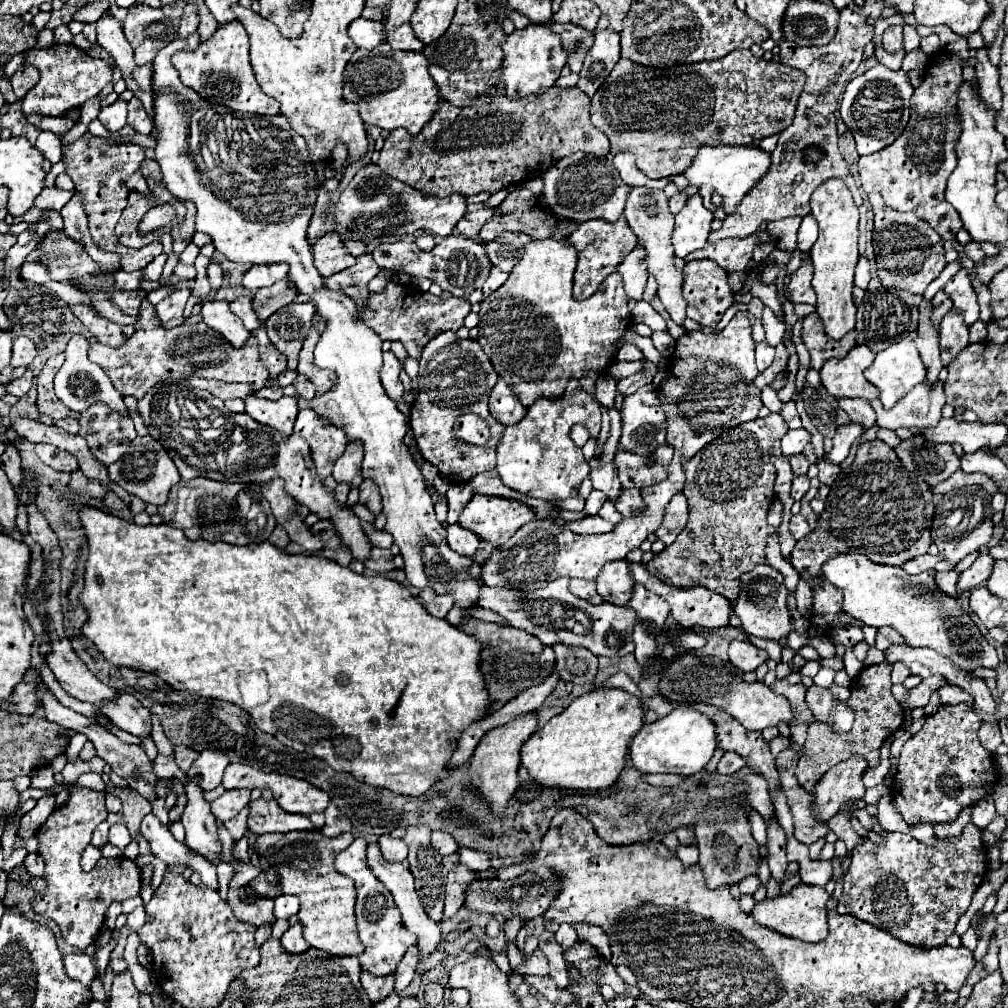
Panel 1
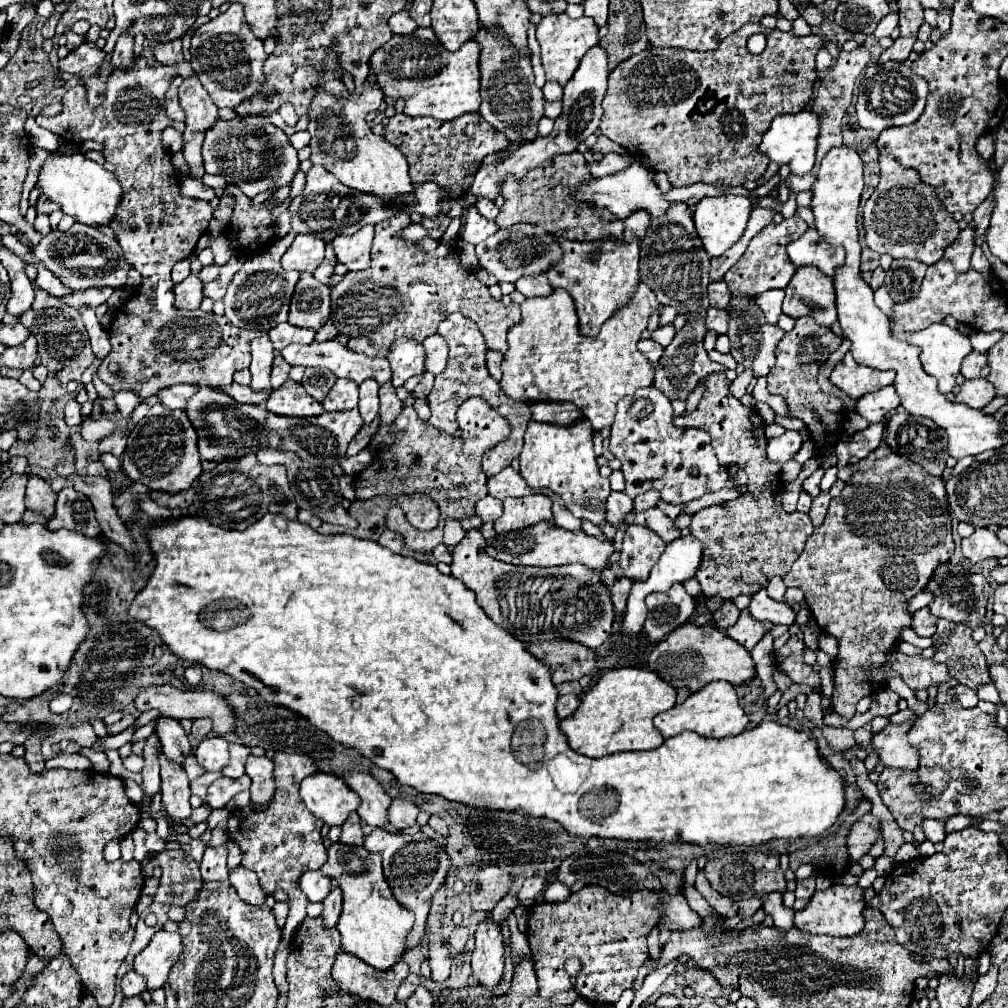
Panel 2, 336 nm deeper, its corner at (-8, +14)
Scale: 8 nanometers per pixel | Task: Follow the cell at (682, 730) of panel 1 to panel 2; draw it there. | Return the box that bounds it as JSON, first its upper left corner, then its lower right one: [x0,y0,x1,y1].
[654,680,750,738]

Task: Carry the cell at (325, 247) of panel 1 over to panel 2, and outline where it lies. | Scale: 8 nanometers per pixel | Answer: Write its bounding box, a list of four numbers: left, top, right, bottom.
[332,226,374,270]

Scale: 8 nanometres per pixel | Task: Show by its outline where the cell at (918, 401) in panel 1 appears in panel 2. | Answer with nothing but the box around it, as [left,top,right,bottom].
[956,378,996,408]

